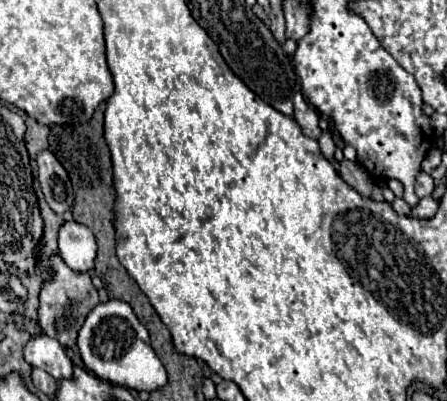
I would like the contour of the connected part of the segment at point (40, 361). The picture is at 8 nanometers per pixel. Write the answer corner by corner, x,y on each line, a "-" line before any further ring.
45,333
33,335
23,347
23,359
29,361
31,367
39,367
47,371
57,381
73,375
73,363
65,355
61,343
57,339
47,337

